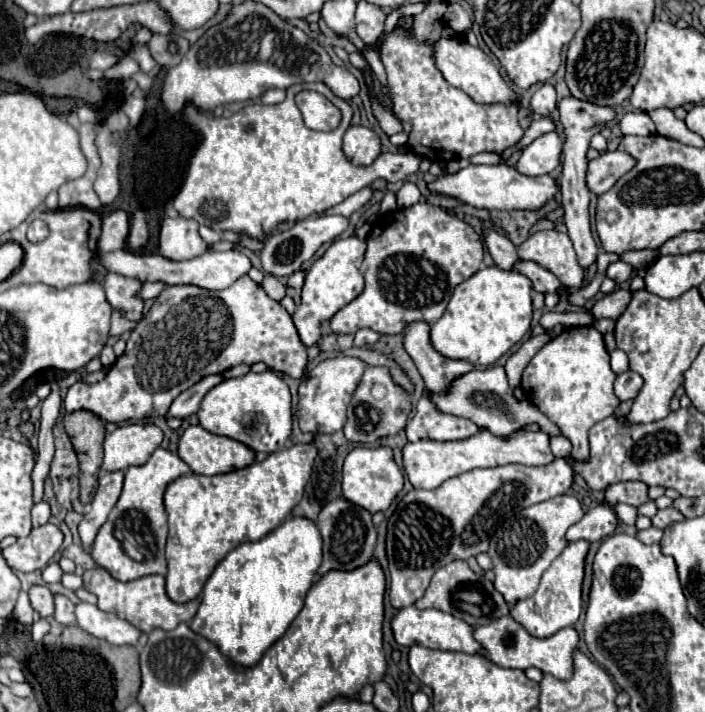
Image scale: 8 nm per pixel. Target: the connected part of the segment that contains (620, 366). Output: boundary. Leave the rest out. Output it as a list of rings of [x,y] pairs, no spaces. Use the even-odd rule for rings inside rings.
[[[614,349],[612,353],[610,353],[610,357],[612,357],[612,371],[614,373],[624,373],[624,371],[628,371],[628,355],[624,353],[624,351],[620,351],[620,349]]]

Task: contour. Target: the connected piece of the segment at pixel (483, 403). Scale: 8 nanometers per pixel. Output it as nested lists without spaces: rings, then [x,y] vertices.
[[[492,367],[488,371],[474,369],[468,375],[464,375],[464,379],[456,379],[456,387],[452,387],[452,395],[444,395],[444,399],[440,399],[440,395],[432,395],[432,399],[436,399],[436,405],[440,407],[440,411],[448,411],[452,415],[470,419],[478,427],[484,425],[488,427],[490,433],[498,437],[508,437],[514,431],[540,421],[540,411],[532,403],[528,403],[526,399],[518,401],[514,397],[502,367]]]

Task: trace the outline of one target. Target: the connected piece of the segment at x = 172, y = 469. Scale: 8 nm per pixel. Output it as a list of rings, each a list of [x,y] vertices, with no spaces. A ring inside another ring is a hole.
[[[158,447],[150,461],[140,467],[130,467],[124,475],[124,489],[114,505],[108,521],[100,527],[94,547],[92,559],[110,571],[114,579],[132,581],[144,575],[166,575],[166,559],[164,559],[164,543],[168,535],[168,521],[164,511],[164,491],[166,487],[186,475],[190,467],[176,455],[162,447]]]

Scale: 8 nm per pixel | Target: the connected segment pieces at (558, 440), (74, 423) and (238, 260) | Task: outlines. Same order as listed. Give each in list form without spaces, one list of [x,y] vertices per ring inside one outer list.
[[[562,435],[550,437],[550,447],[556,457],[564,457],[564,459],[570,457],[570,441],[566,437],[562,437]]]
[[[74,411],[64,415],[64,429],[80,461],[80,501],[90,503],[98,487],[98,471],[102,465],[104,421],[92,411]]]
[[[110,251],[108,255],[102,255],[102,263],[110,273],[118,273],[130,279],[138,279],[140,283],[154,283],[154,281],[162,281],[166,285],[198,285],[204,289],[226,289],[230,287],[236,279],[240,279],[242,275],[248,273],[248,269],[252,267],[250,259],[244,253],[238,251],[216,251],[216,253],[208,253],[208,255],[200,255],[196,259],[188,259],[188,261],[170,261],[164,259],[162,255],[134,255],[130,251]]]

